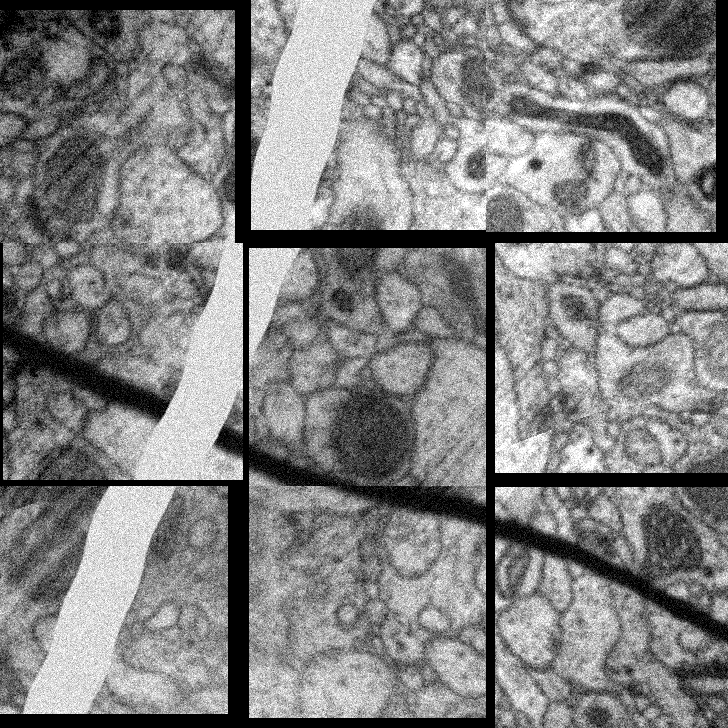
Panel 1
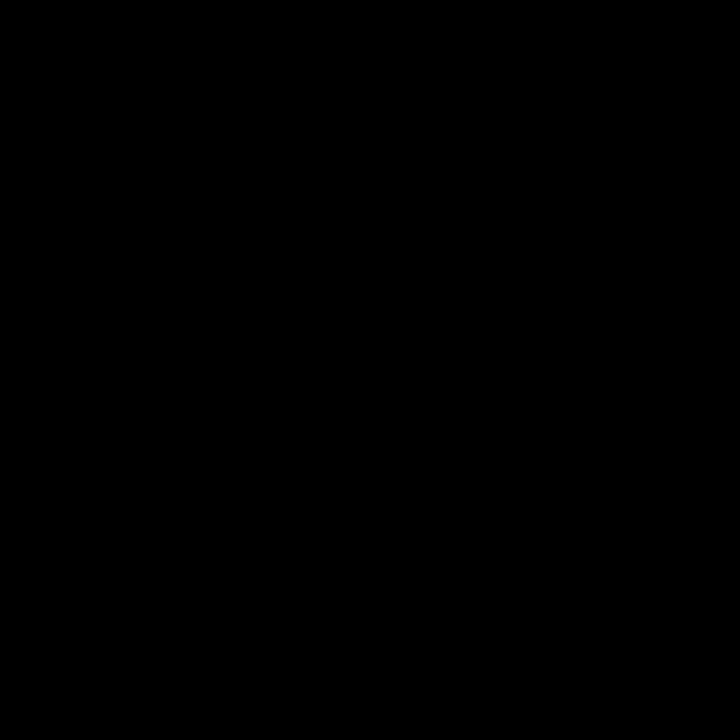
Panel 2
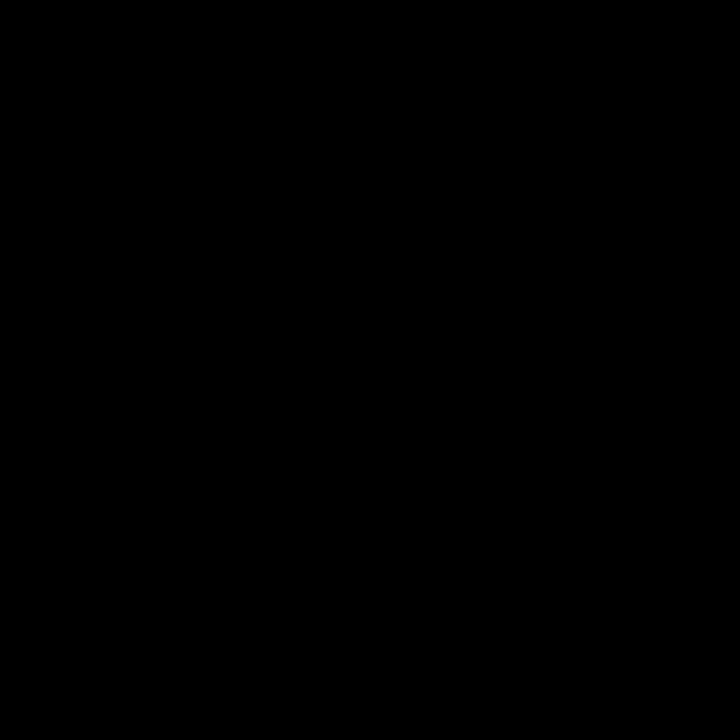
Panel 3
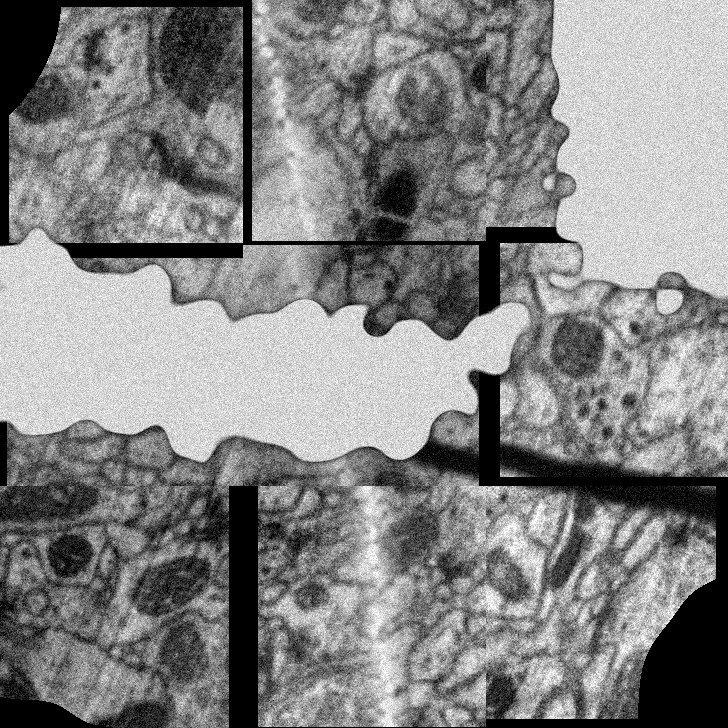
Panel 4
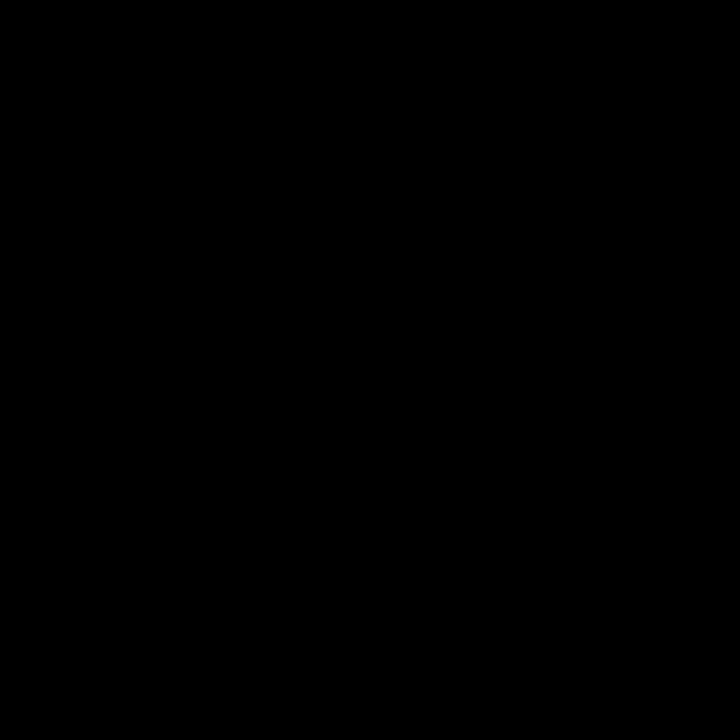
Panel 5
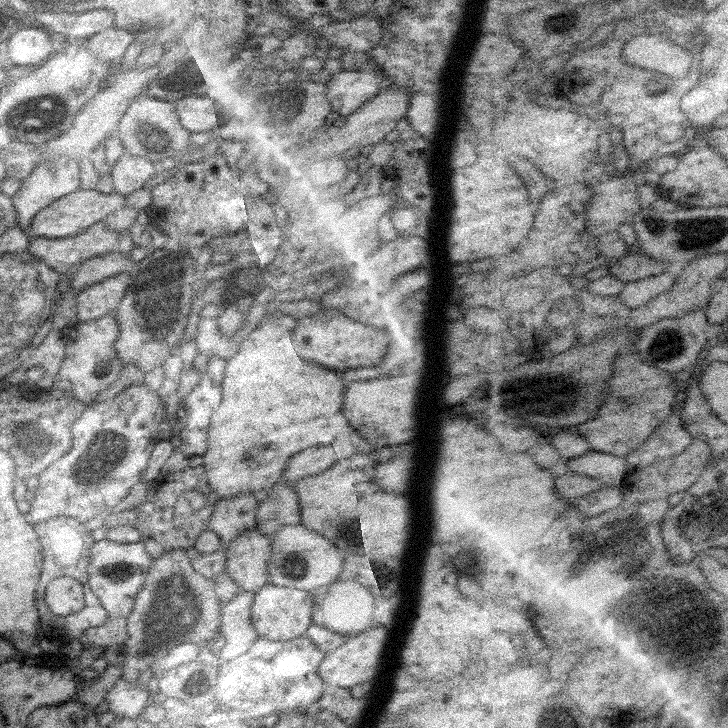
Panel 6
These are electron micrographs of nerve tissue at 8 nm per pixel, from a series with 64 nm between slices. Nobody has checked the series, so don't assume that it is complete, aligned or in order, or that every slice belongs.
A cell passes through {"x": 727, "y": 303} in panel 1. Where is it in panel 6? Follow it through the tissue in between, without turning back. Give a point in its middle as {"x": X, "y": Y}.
{"x": 60, "y": 253}

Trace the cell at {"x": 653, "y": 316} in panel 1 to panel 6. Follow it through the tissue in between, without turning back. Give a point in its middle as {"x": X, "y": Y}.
{"x": 99, "y": 299}

